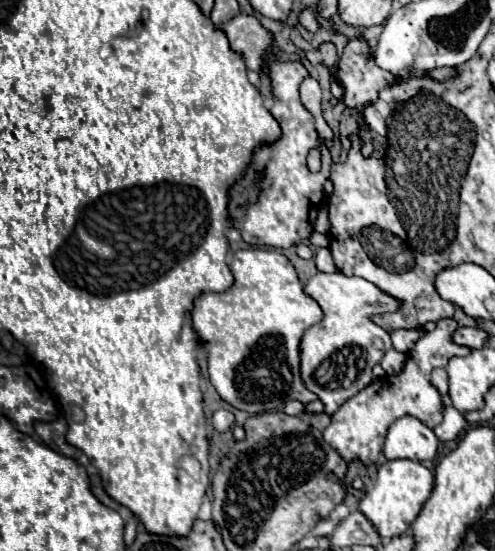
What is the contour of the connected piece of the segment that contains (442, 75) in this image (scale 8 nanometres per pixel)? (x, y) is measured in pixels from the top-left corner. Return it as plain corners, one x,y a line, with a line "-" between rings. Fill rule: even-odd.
440,67
440,69
434,69
434,71
430,71
430,73
426,73
430,79
436,79
438,83
442,83
442,81
448,81
448,79
452,79
452,77
456,77
458,75
458,69
454,67

